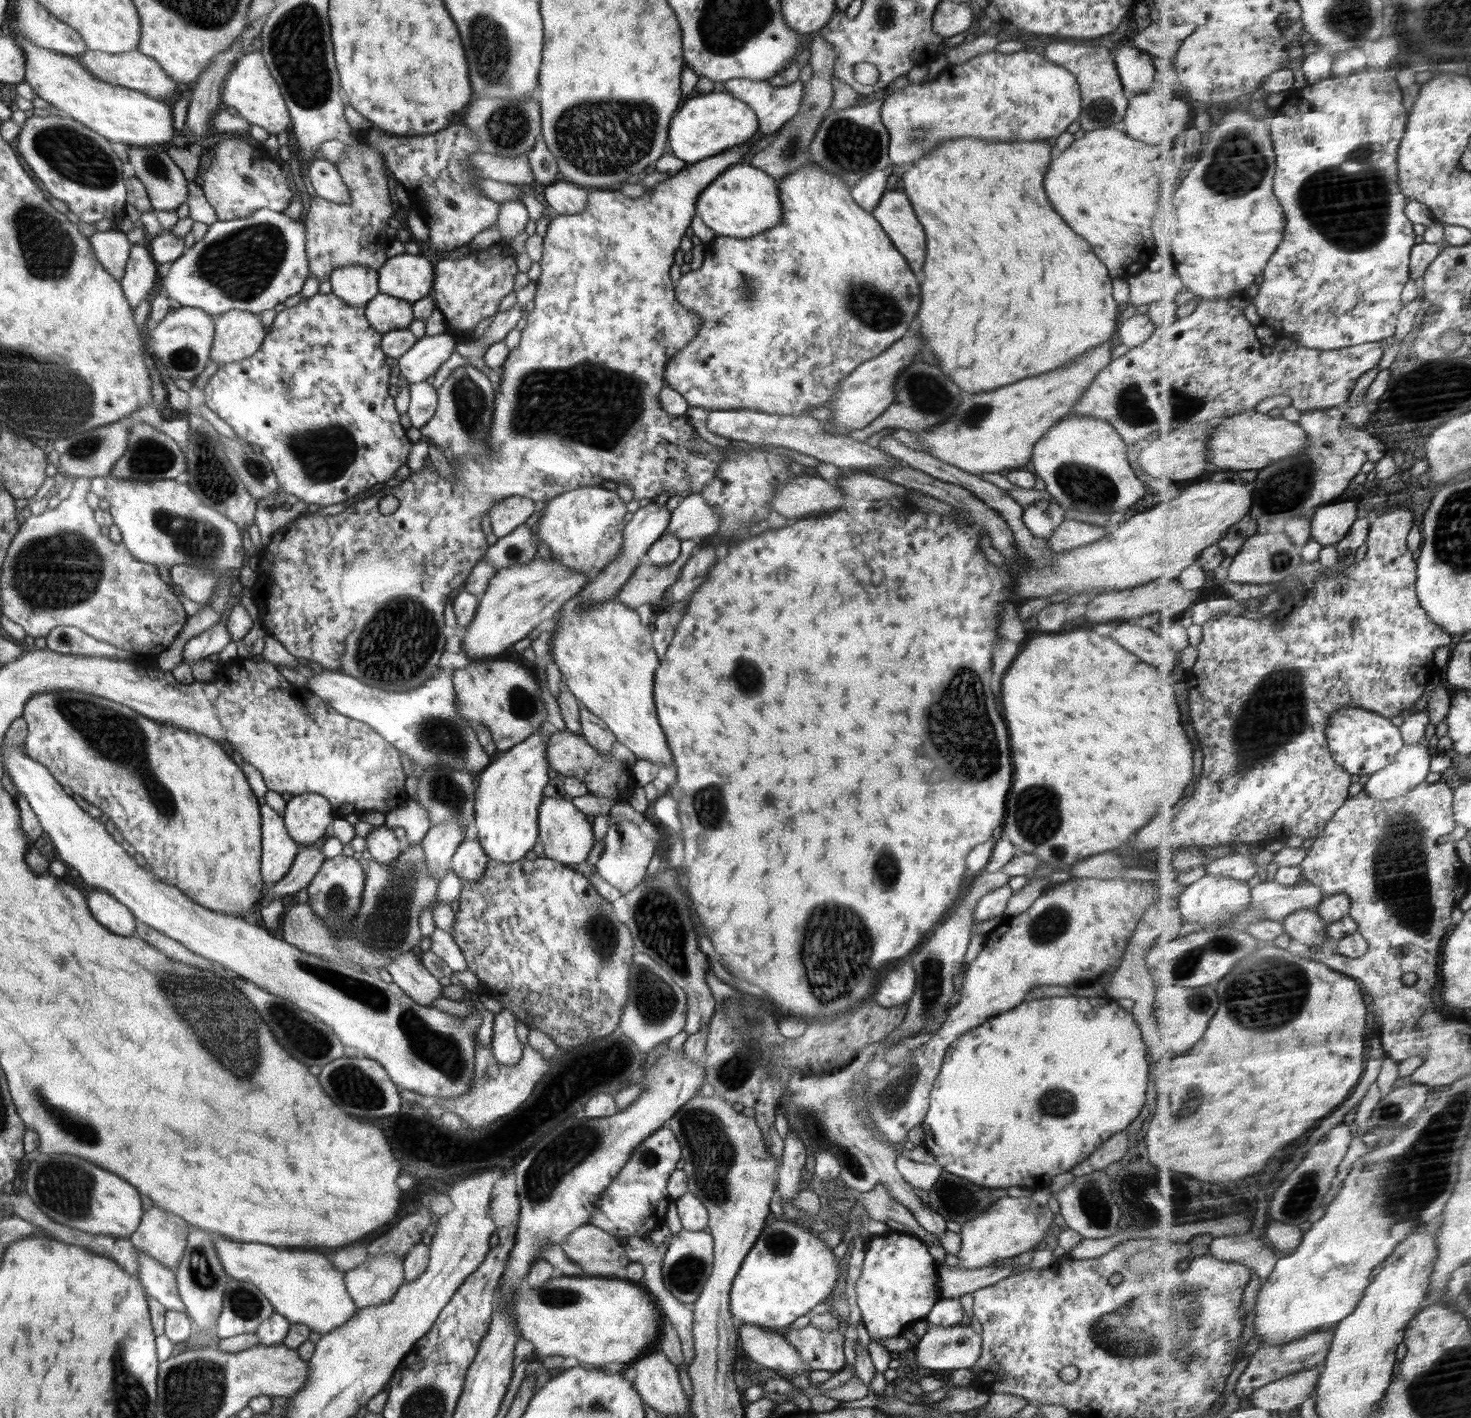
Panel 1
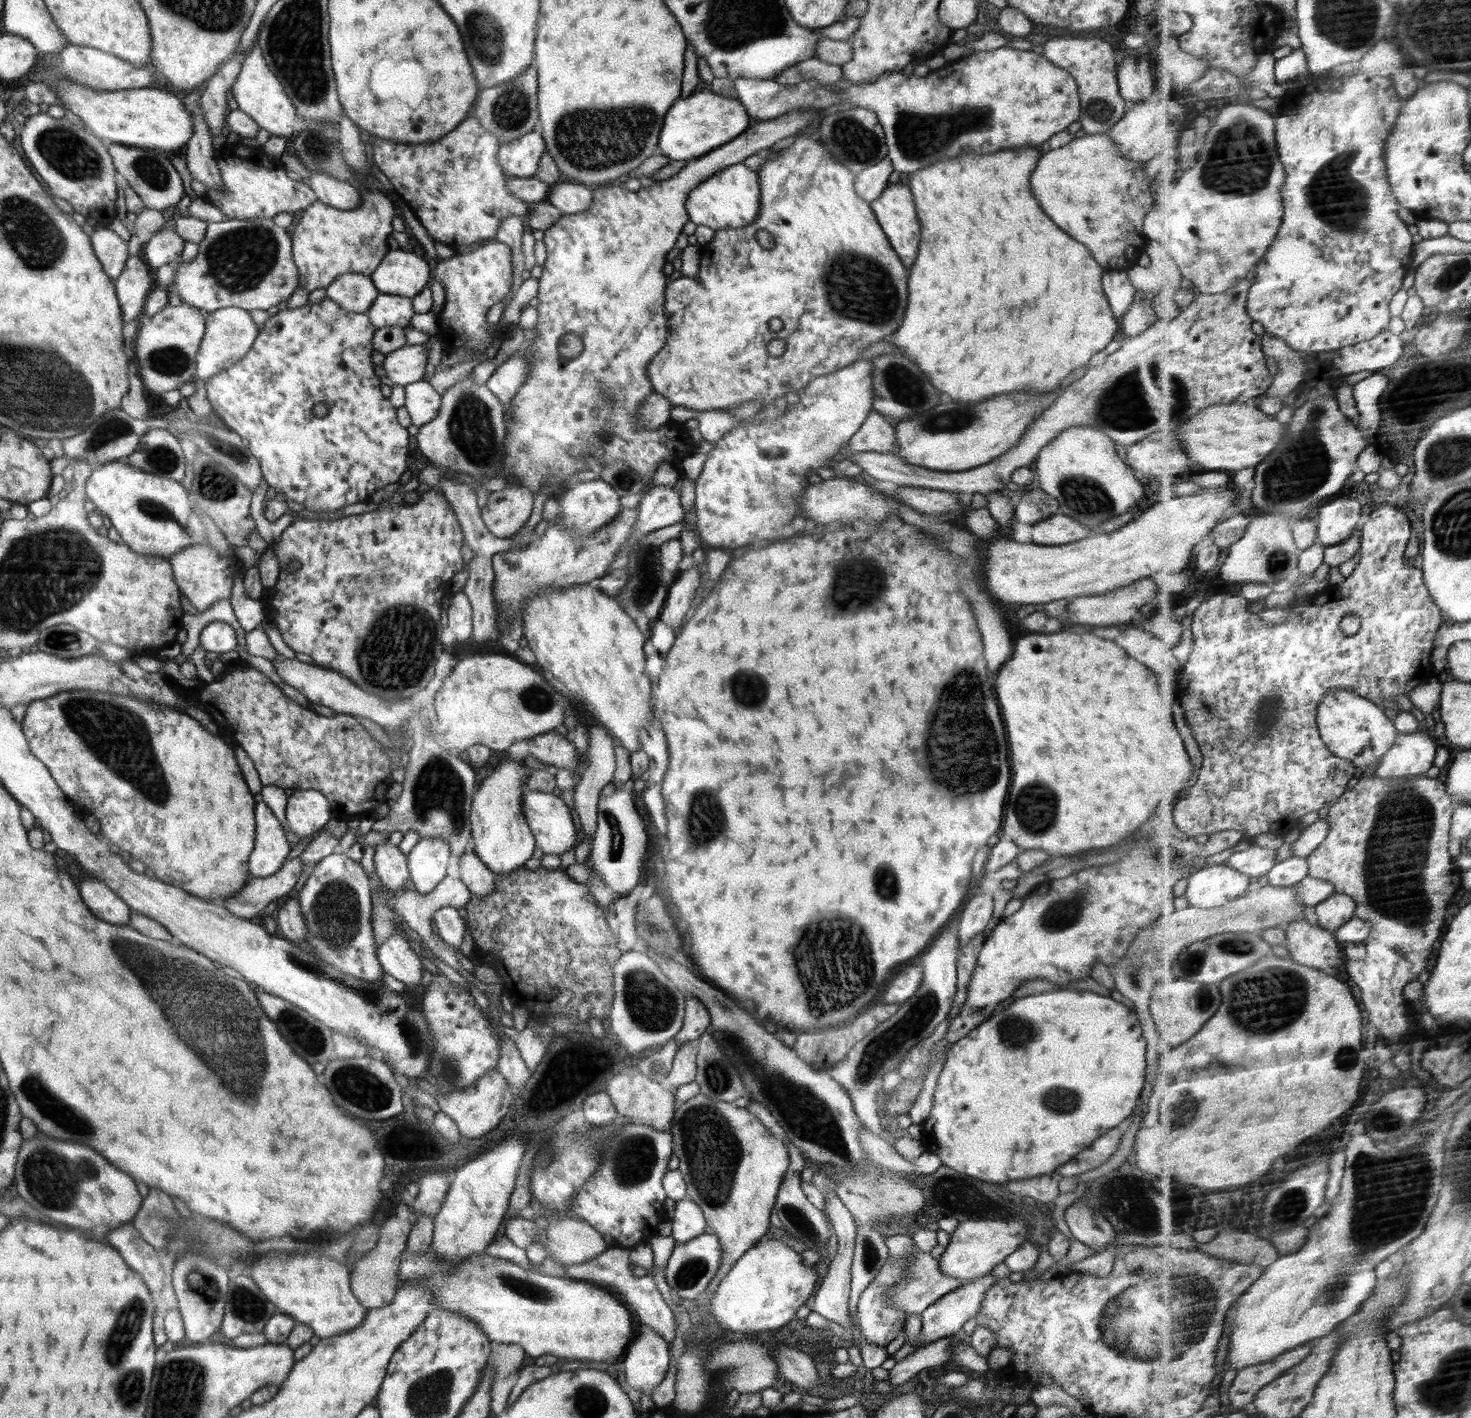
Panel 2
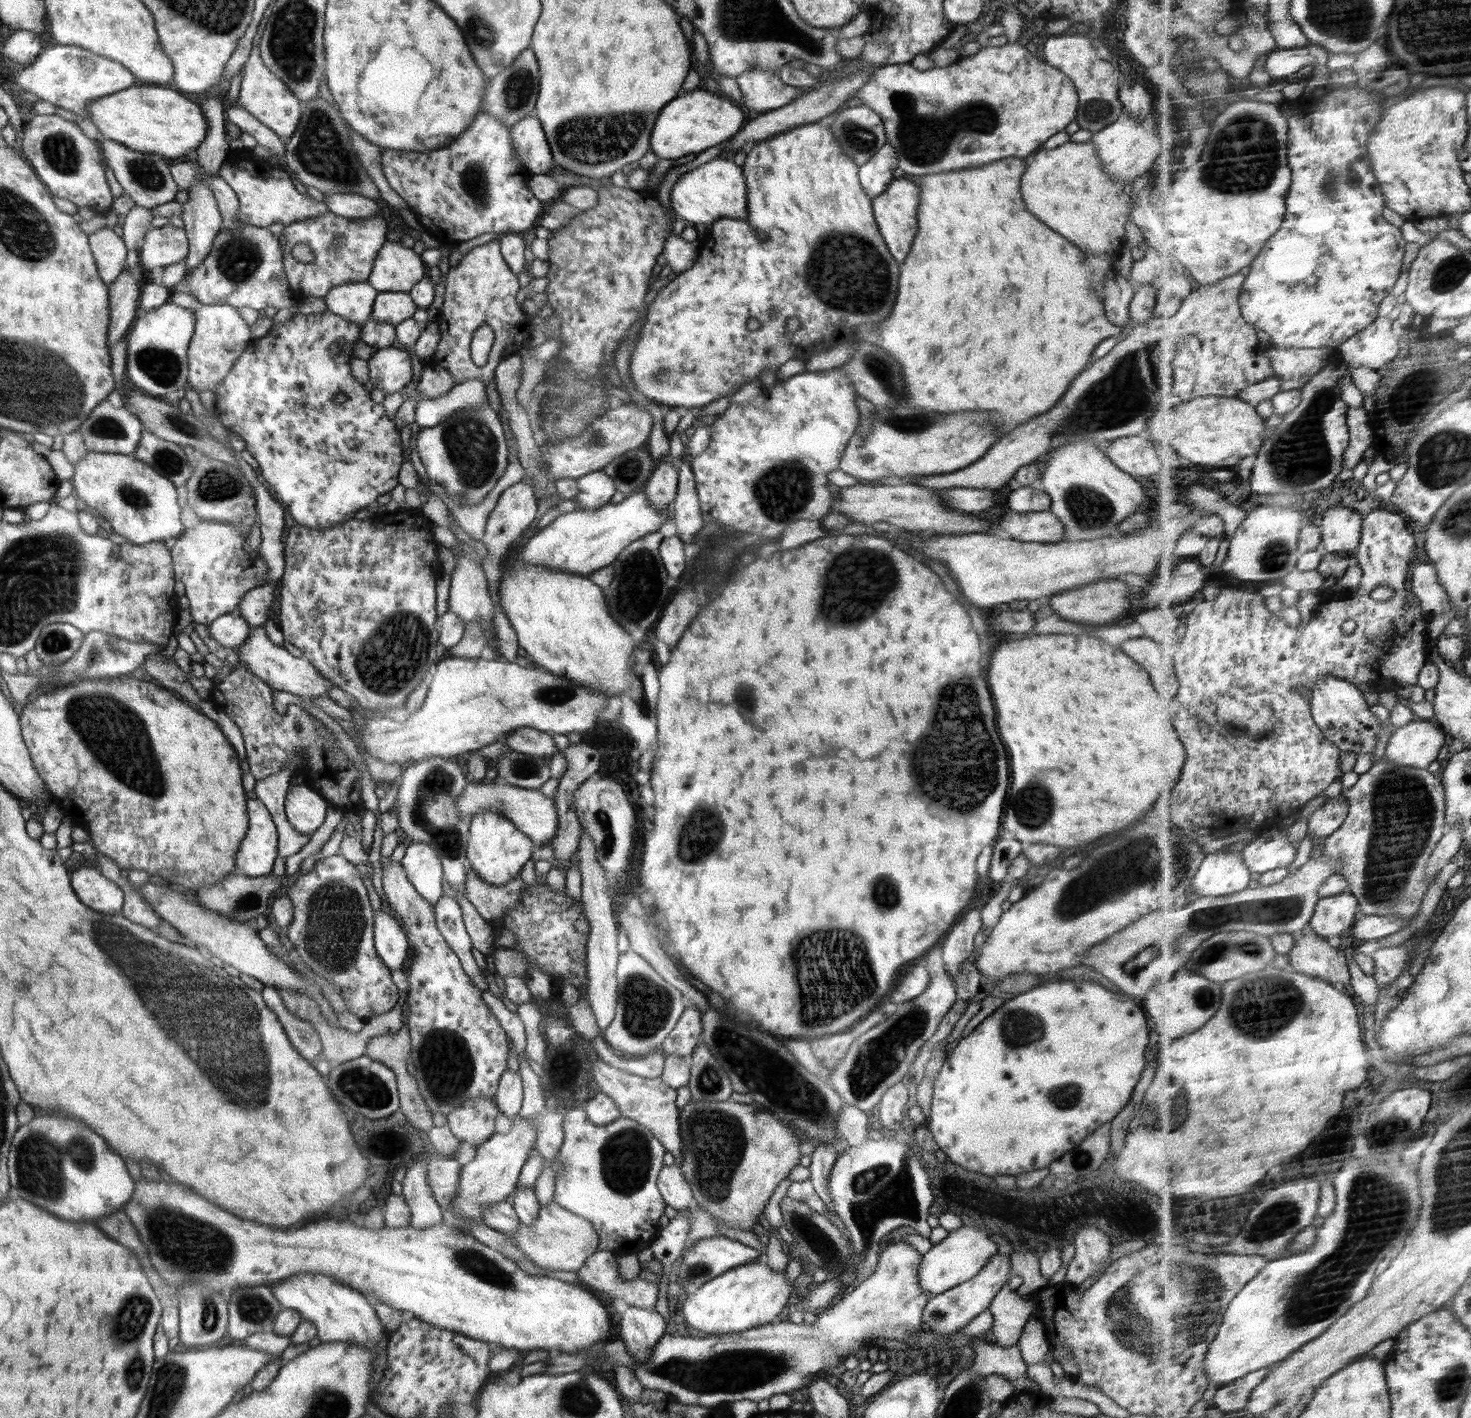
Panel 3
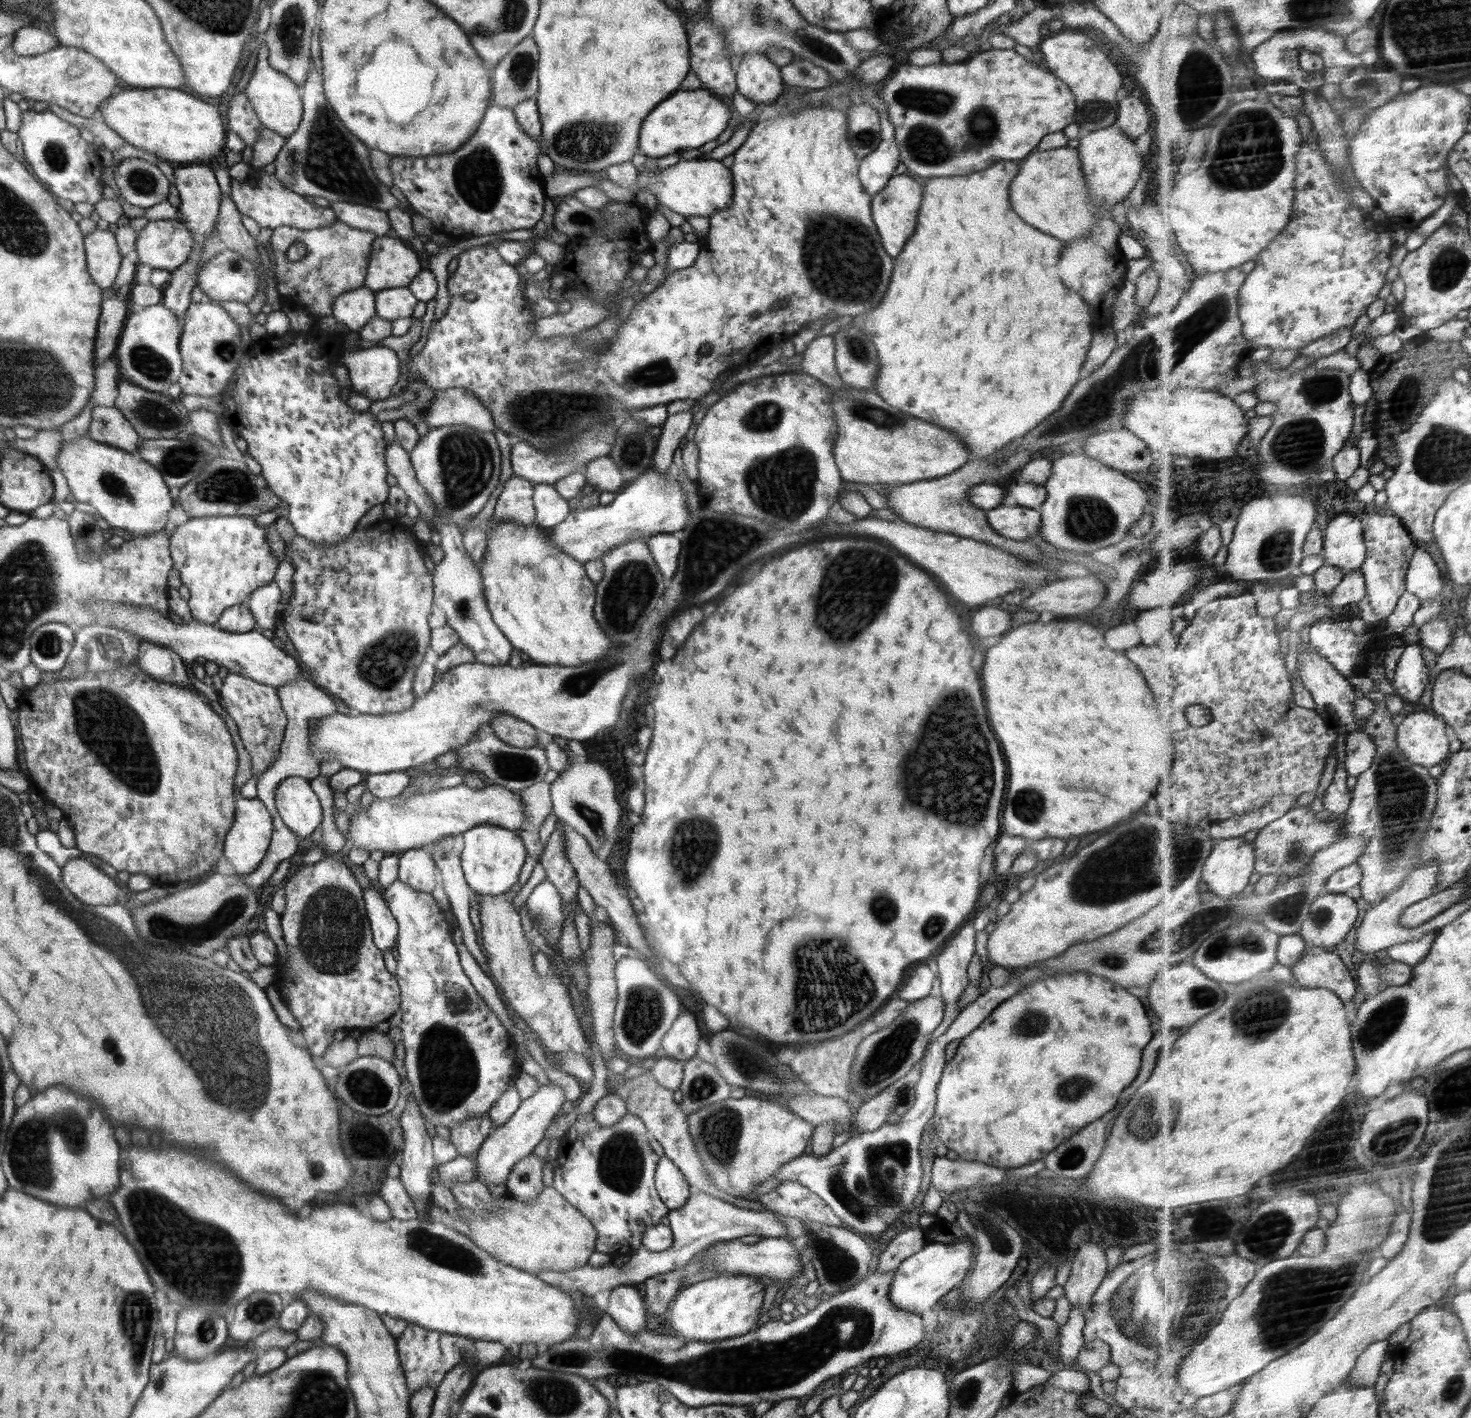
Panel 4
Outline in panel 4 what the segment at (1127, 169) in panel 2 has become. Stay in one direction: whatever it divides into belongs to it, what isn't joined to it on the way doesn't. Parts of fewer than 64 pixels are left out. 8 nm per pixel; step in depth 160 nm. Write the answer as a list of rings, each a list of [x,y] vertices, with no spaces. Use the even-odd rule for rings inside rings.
[[[1060,147],[1050,150],[1034,150],[1023,158],[1022,166],[1010,183],[1010,204],[1022,220],[1034,228],[1062,240],[1086,238],[1097,221],[1097,208],[1091,203],[1091,192],[1085,181],[1085,174],[1079,159],[1079,150],[1073,147]]]

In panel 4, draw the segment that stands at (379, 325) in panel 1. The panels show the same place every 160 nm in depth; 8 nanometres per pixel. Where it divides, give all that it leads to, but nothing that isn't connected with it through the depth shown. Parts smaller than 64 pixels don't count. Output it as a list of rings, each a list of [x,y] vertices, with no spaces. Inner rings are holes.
[[[408,287],[388,288],[375,293],[376,315],[390,322],[413,317],[417,298]]]

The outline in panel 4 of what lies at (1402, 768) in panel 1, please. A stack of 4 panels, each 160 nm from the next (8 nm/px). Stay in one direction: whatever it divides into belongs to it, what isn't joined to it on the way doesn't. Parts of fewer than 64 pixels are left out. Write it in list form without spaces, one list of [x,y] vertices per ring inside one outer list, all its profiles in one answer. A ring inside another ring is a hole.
[[[1416,708],[1399,726],[1397,741],[1412,762],[1431,769],[1450,754],[1448,725],[1437,713]]]

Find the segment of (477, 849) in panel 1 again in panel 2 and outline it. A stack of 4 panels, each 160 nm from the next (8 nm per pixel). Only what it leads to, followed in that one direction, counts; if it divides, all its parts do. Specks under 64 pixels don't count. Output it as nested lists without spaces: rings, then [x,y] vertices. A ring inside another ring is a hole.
[[[471,848],[457,862],[459,879],[473,895],[488,896],[494,890],[497,874],[484,866]]]

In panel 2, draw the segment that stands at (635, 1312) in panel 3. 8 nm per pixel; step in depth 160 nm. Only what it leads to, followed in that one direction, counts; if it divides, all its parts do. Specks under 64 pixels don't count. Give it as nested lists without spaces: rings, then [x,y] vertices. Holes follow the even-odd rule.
[[[640,1323],[621,1358],[626,1382],[630,1387],[651,1395],[658,1388],[670,1366],[670,1344],[652,1328]]]

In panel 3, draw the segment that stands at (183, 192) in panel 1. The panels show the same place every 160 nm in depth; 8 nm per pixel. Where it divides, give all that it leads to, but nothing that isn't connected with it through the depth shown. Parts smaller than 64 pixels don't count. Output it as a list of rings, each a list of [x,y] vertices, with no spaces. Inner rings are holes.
[[[106,138],[100,139],[99,150],[106,166],[114,171],[116,180],[136,205],[152,209],[175,200],[179,188],[170,172],[170,166],[160,155],[138,152]]]

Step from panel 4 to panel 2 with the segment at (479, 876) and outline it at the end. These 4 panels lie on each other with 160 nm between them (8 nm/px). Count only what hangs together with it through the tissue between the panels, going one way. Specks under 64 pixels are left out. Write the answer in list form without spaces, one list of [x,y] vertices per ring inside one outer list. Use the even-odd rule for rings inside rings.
[[[509,757],[502,764],[493,768],[492,774],[486,776],[480,789],[476,790],[471,803],[471,849],[497,876],[524,867],[536,850],[535,836],[522,814],[522,788],[531,774],[533,762],[527,759],[515,760]]]

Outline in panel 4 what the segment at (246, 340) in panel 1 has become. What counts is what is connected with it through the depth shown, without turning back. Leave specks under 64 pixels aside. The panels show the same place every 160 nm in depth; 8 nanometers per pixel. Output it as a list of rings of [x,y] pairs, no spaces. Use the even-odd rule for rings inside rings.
[[[191,302],[186,310],[178,350],[182,375],[178,378],[181,392],[192,396],[218,396],[226,392],[245,350],[240,344],[239,325],[230,314],[214,302]]]

